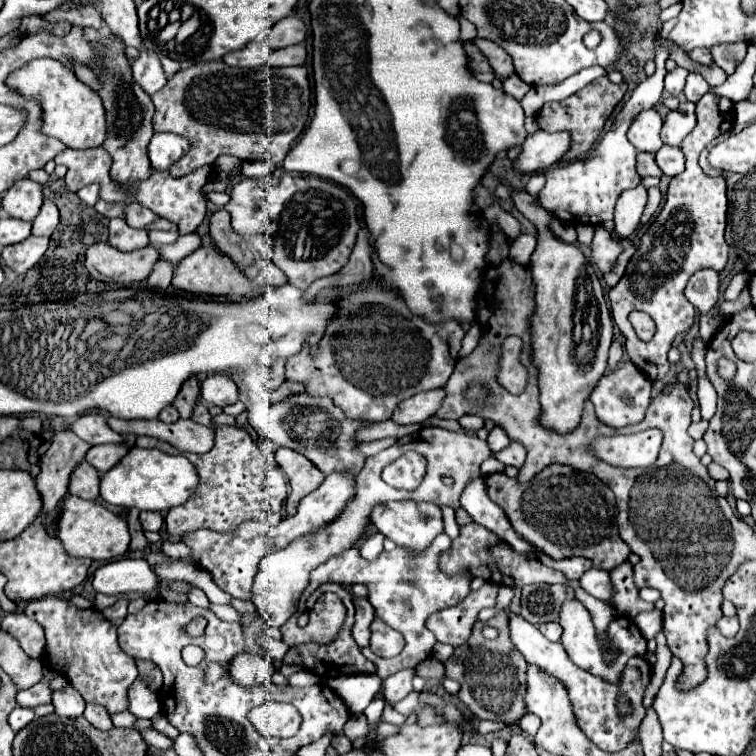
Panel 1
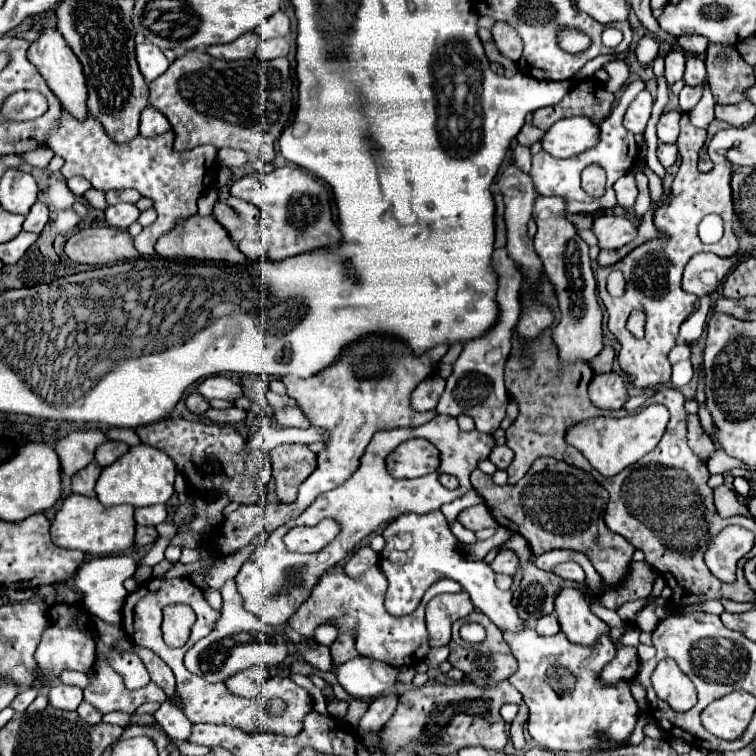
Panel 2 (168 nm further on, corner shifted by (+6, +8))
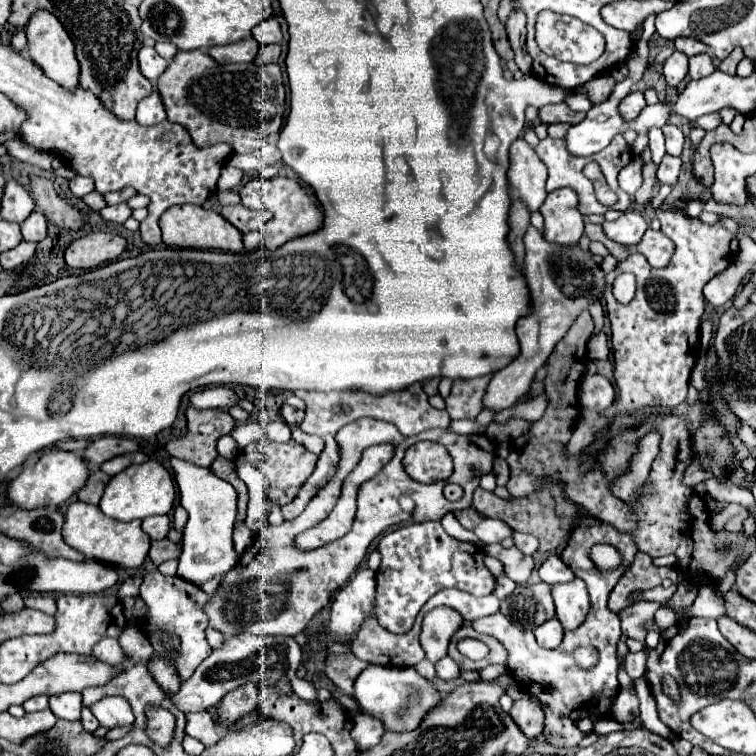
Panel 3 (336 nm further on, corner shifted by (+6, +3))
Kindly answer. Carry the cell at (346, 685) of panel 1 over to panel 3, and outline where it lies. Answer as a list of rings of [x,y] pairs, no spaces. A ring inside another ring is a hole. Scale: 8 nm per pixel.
[[[367,666],[355,680],[355,700],[363,712],[377,716],[385,722],[385,728],[391,732],[413,730],[419,726],[427,710],[431,710],[439,700],[439,690],[425,678],[421,678],[415,668],[385,668],[385,666]]]

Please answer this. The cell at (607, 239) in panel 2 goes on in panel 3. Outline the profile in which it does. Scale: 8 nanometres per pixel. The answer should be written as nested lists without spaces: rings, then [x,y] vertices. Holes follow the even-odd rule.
[[[625,210],[615,222],[603,222],[603,232],[607,238],[611,238],[617,244],[635,246],[637,242],[641,242],[647,226],[649,224],[641,214]]]

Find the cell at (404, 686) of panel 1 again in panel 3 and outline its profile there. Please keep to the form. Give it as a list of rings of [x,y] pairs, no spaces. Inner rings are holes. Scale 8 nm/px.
[[[357,712],[353,716],[353,730],[351,730],[351,736],[357,744],[361,744],[361,750],[363,748],[373,748],[381,736],[385,732],[385,726],[381,724],[381,720],[365,714],[365,712]]]

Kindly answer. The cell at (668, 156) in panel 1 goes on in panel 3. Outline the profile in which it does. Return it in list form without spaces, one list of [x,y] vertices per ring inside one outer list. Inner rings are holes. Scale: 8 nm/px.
[[[665,154],[663,160],[661,160],[661,164],[659,164],[659,168],[657,168],[657,180],[661,184],[673,186],[677,182],[679,170],[681,170],[681,158],[675,158],[675,156]]]

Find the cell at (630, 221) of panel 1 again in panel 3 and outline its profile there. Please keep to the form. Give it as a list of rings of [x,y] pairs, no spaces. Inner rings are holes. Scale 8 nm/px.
[[[633,158],[629,162],[629,166],[625,166],[621,172],[619,172],[619,186],[623,192],[627,192],[629,196],[633,196],[637,192],[637,188],[641,186],[643,178],[641,178],[641,160],[639,158]]]

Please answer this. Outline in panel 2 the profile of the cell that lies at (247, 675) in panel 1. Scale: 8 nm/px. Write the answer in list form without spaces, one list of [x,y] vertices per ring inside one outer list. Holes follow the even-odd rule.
[[[249,667],[249,671],[233,675],[229,681],[225,681],[225,685],[233,695],[253,699],[261,693],[265,681],[267,681],[267,671],[263,667]]]

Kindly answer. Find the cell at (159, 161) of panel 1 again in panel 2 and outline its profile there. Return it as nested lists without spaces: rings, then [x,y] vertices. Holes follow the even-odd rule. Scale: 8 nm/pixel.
[[[151,105],[145,107],[145,111],[141,113],[141,129],[139,133],[149,137],[149,135],[161,135],[165,131],[169,131],[171,125],[167,121],[165,115],[161,115],[157,109],[153,109]]]

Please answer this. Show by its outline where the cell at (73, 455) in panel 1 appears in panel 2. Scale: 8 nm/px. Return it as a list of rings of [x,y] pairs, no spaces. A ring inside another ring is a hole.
[[[91,429],[91,431],[75,431],[69,433],[63,439],[55,441],[55,451],[61,459],[61,467],[65,475],[73,475],[79,469],[87,467],[89,463],[95,461],[95,451],[99,445],[103,445],[107,435],[101,429]]]

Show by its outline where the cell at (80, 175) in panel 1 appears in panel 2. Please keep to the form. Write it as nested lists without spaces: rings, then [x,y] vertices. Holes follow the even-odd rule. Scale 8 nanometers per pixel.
[[[61,111],[61,119],[57,129],[53,129],[47,137],[47,147],[55,151],[55,155],[65,159],[61,173],[71,179],[81,175],[91,181],[91,185],[99,191],[109,191],[115,187],[131,187],[139,191],[143,197],[153,199],[153,207],[157,211],[157,221],[133,239],[135,249],[149,257],[155,253],[153,245],[157,239],[173,227],[177,219],[185,219],[185,215],[197,213],[197,199],[205,191],[205,185],[213,183],[217,171],[217,149],[213,145],[195,147],[191,151],[175,151],[173,149],[175,133],[165,131],[165,135],[143,137],[137,135],[129,143],[115,143],[101,123],[87,113],[87,119],[79,121],[71,113]]]

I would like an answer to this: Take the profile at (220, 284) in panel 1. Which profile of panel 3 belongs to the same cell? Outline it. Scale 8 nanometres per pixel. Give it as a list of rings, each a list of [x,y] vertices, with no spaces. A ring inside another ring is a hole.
[[[195,204],[185,206],[173,206],[169,208],[161,220],[159,220],[161,232],[163,232],[163,244],[167,248],[197,248],[197,250],[217,250],[217,252],[241,252],[241,232],[237,232],[235,226],[231,226],[219,212],[203,210]]]

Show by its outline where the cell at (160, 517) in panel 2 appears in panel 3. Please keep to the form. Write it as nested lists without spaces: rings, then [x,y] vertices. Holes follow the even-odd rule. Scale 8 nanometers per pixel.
[[[149,516],[143,520],[143,532],[149,534],[151,540],[161,540],[167,536],[171,528],[169,516]]]

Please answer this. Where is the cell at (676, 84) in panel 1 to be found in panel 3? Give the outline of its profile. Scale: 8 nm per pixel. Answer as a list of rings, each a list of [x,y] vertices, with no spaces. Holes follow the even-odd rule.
[[[675,50],[675,52],[665,60],[665,64],[663,64],[663,76],[665,76],[667,84],[675,88],[675,86],[687,76],[687,56]]]

